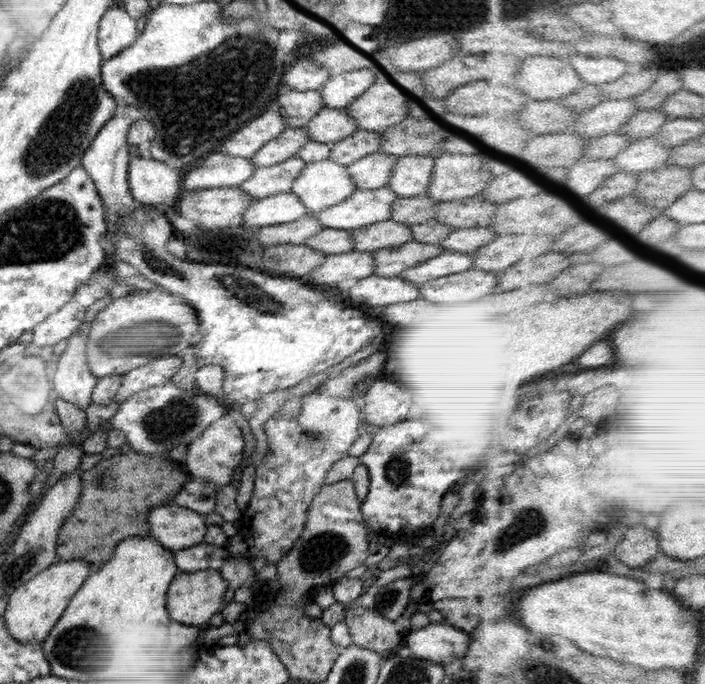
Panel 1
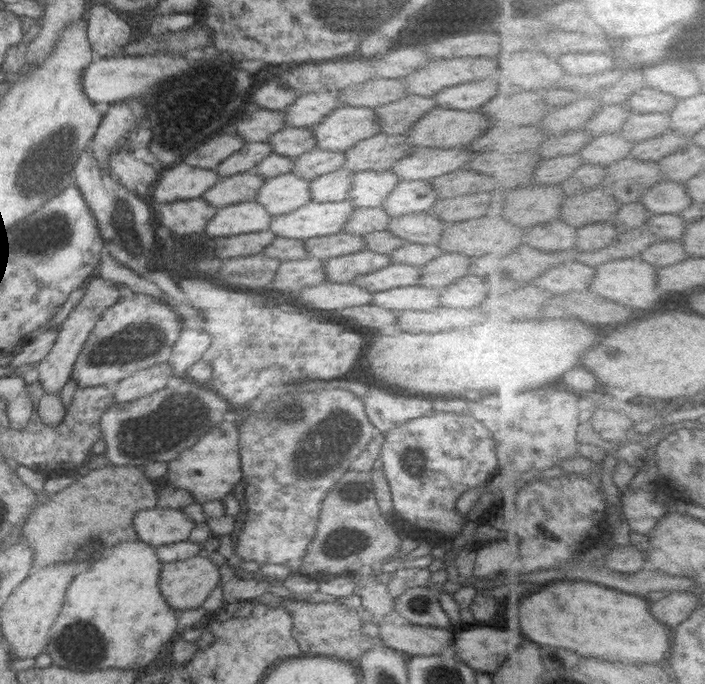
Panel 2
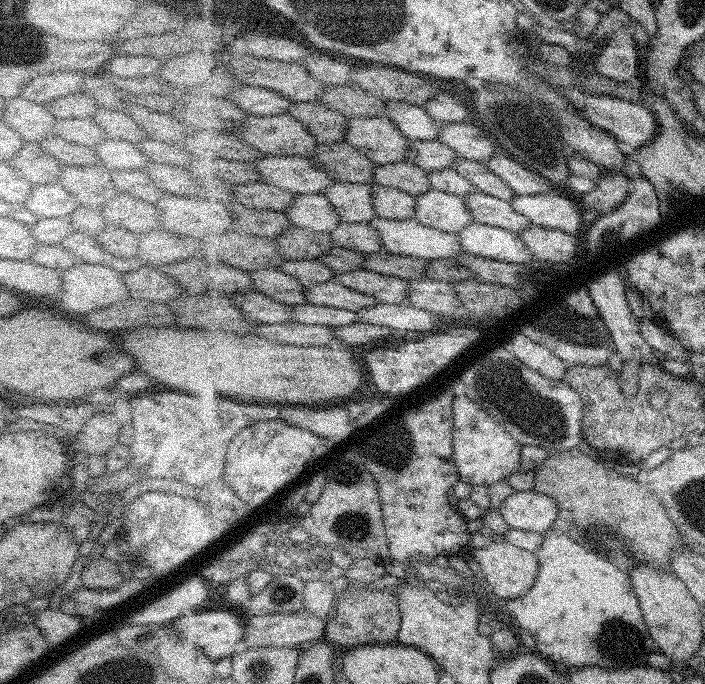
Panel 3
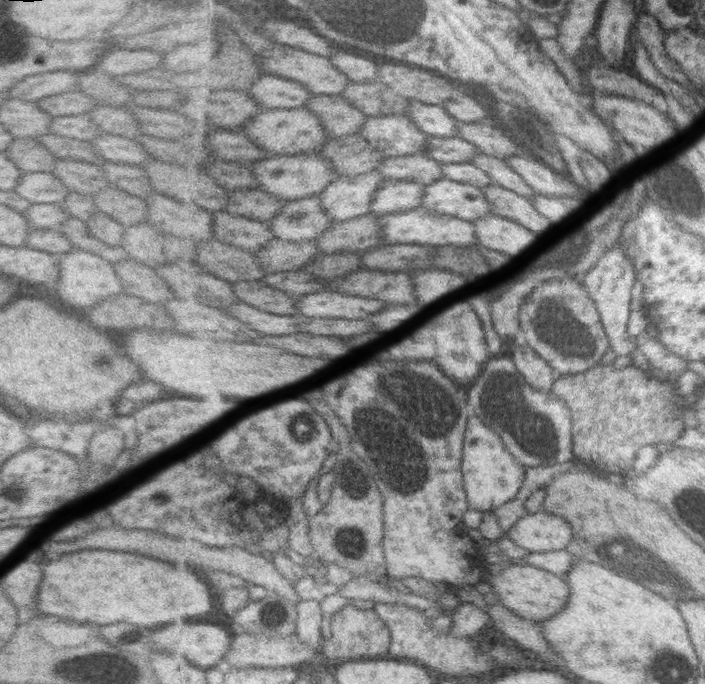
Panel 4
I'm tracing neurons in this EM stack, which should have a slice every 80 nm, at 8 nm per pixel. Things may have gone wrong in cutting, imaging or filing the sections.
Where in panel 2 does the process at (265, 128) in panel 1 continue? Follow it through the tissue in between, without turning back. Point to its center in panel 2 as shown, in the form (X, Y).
(207, 155)

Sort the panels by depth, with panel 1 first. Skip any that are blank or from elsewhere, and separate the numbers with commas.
1, 2, 3, 4

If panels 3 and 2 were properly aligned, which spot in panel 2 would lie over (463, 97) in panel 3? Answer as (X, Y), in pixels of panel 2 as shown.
(245, 84)

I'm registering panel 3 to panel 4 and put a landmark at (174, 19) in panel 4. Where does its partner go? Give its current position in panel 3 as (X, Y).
(179, 28)

